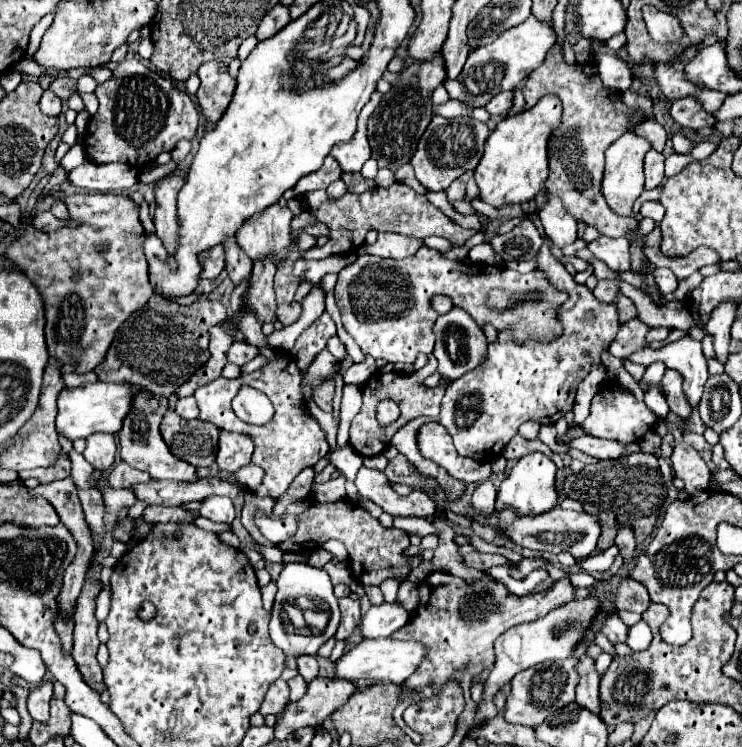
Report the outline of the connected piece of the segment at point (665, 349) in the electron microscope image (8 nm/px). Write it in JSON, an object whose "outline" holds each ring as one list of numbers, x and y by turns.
{"outline":[[690,334,662,346,660,350,644,350,636,352,628,360,648,366,650,362,664,362,666,368,674,368,684,376,684,392,692,406,698,406,702,398,702,388,708,378,706,358,702,354,702,344,694,340]]}

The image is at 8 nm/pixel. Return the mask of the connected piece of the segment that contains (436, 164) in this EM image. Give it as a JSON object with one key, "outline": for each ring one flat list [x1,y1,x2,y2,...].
{"outline":[[434,116,432,122,428,124,426,132,422,134,418,142,418,150,412,156,410,164,414,166,418,182,426,190,446,190,456,178,460,178,466,172,472,172,478,164,478,160,484,154,484,142,488,138,488,126,474,120,472,116,460,116,460,118,444,118,444,116]]}

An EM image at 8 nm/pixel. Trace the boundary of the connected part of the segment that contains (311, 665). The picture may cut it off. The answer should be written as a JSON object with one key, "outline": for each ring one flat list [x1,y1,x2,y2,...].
{"outline":[[298,656,296,662,298,662,298,672,302,674,302,678,306,682,316,678,316,674,318,674,318,662,316,662,314,656]]}

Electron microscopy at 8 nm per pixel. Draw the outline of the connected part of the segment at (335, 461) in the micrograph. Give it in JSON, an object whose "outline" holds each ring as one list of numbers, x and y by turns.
{"outline":[[350,444,341,448,336,446,335,449,330,453,330,463,333,464,336,469,342,472,349,480,354,480,359,468,363,465,363,456,360,456]]}

